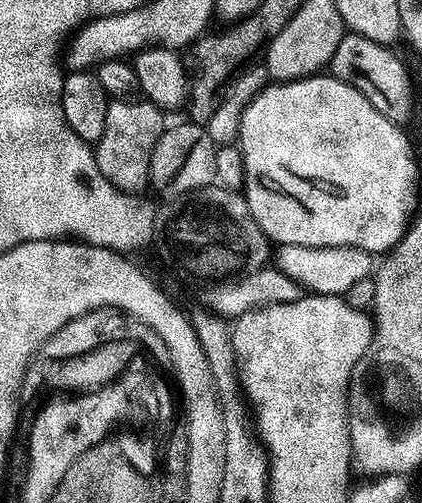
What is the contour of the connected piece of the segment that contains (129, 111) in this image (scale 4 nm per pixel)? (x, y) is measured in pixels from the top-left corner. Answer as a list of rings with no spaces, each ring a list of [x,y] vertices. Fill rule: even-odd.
[[[136,100],[109,101],[106,108],[106,128],[100,139],[94,143],[94,149],[96,163],[102,176],[106,176],[106,180],[110,180],[114,188],[127,194],[143,195],[144,189],[147,191],[150,186],[152,177],[150,164],[154,156],[154,148],[166,129],[166,121],[164,122],[166,114],[153,102],[132,101]]]

